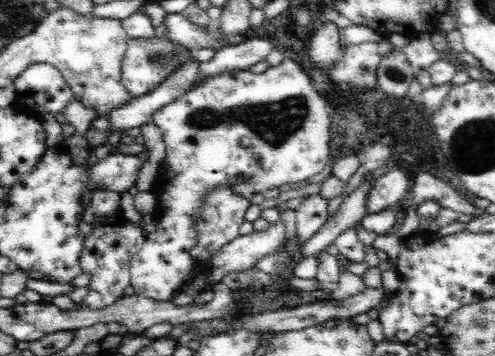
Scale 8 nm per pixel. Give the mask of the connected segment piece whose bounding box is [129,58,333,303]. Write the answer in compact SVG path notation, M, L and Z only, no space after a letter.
M285 58L280 66L269 67L258 74L246 69L205 76L178 100L162 106L153 117L152 122L161 128L166 144L167 171L160 173L154 182L153 194L157 206L153 213L158 219L156 231L146 235L142 248L130 260L129 286L135 294L156 303L171 301L190 276L205 270L204 264L191 258L190 250L195 246L196 236L193 216L199 211L197 206L201 203L201 196L209 188L228 185L232 191L251 199L255 192L262 193L284 182L292 184L306 180L328 164L333 145L329 135L329 105L317 94L297 63Z

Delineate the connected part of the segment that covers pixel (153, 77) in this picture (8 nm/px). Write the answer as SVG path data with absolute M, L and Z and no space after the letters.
M164 36L160 39L128 39L126 52L122 62L122 76L124 88L128 91L131 98L136 98L145 95L153 88L158 86L158 83L183 62L186 62L190 57L190 50L186 50L181 46L172 44L170 40Z

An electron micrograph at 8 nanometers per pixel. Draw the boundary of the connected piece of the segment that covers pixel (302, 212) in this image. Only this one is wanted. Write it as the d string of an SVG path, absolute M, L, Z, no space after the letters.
M320 193L308 194L301 198L295 208L299 244L310 238L327 221L328 201Z

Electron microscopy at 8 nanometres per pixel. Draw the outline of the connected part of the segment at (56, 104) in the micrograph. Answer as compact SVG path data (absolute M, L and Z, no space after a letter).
M40 62L30 64L13 82L18 94L26 94L36 106L45 107L48 112L63 114L68 104L74 102L74 93L58 68Z

